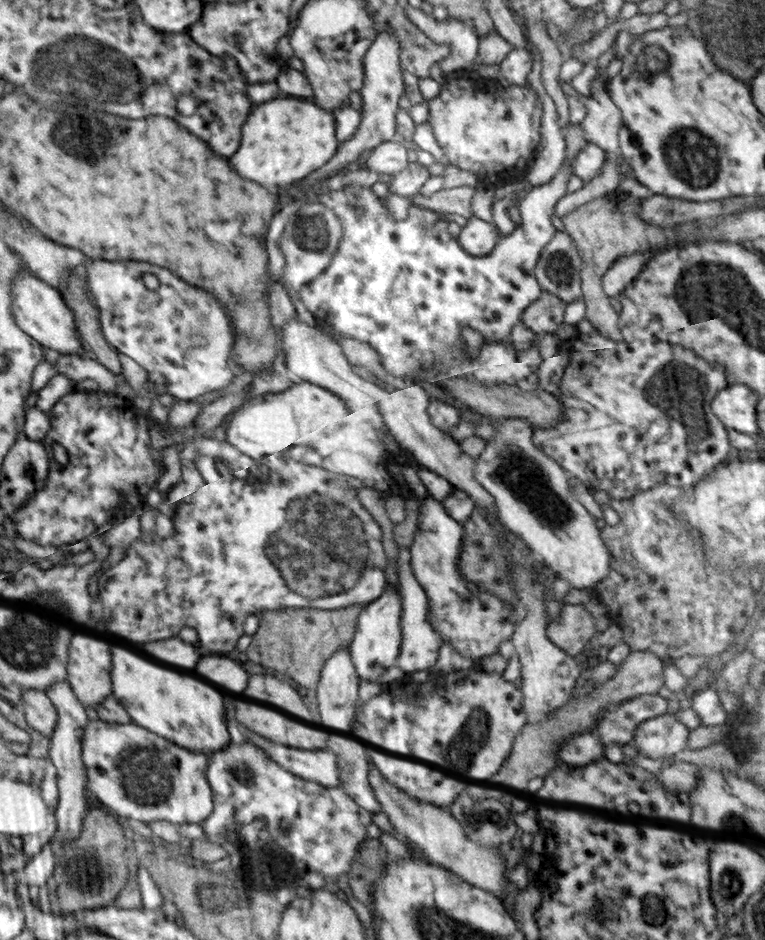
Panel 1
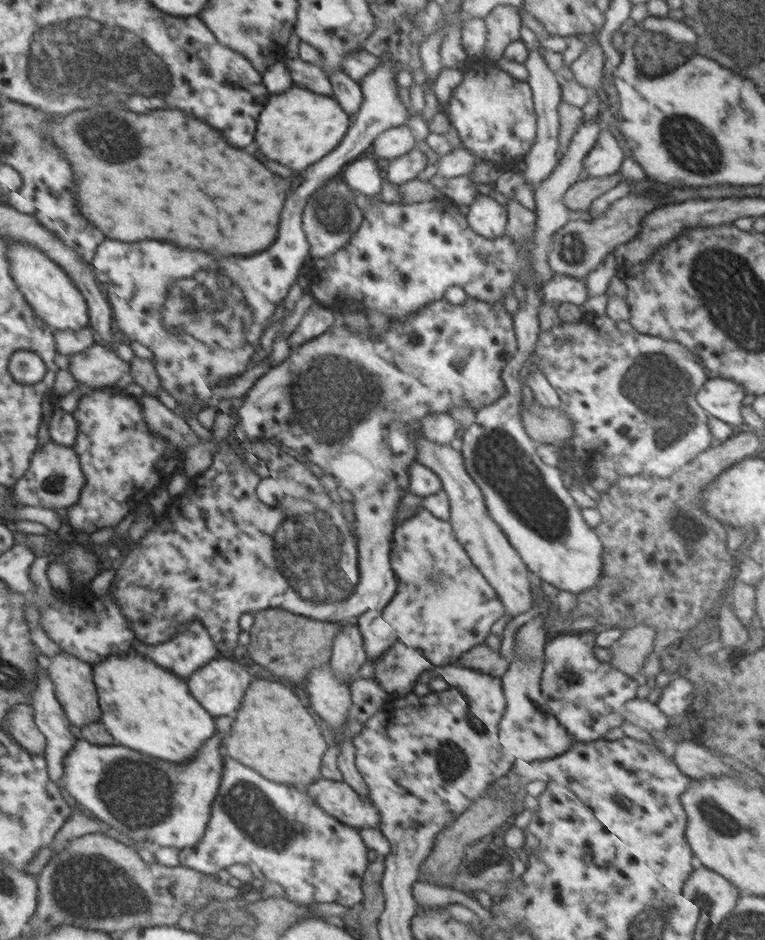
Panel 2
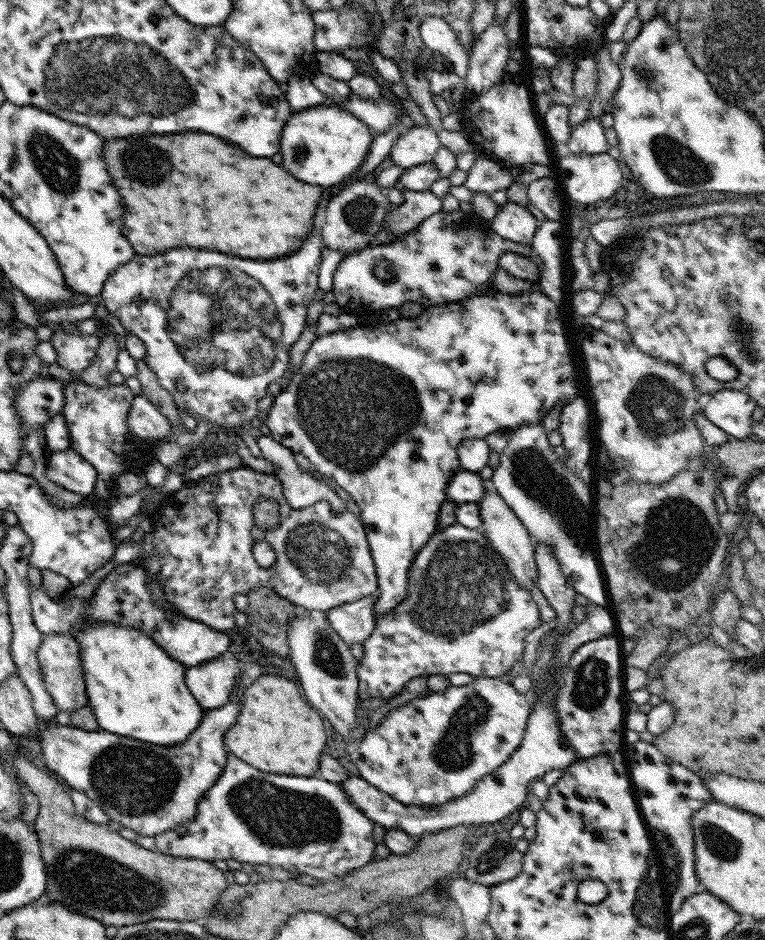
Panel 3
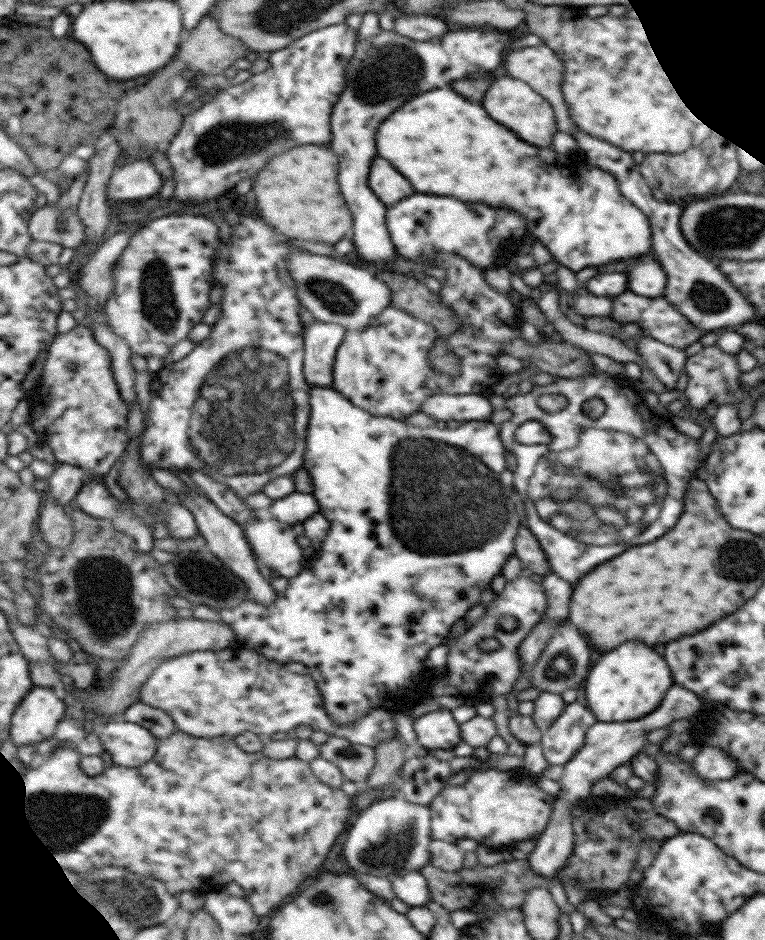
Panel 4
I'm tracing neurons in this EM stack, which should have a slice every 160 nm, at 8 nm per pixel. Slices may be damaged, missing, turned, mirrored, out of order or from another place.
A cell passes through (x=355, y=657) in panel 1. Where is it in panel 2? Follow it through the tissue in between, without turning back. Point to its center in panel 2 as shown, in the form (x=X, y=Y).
(x=349, y=401)

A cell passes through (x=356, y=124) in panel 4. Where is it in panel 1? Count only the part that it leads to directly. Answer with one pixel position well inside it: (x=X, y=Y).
(x=142, y=779)

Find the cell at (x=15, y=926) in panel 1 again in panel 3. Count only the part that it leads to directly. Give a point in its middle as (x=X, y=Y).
(x=6, y=856)

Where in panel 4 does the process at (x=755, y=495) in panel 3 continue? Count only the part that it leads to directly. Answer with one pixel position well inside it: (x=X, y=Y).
(x=35, y=721)

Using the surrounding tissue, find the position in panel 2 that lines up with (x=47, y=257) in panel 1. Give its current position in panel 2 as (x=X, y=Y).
(x=71, y=256)

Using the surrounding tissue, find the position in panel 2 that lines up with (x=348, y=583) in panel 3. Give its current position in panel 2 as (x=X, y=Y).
(x=349, y=594)

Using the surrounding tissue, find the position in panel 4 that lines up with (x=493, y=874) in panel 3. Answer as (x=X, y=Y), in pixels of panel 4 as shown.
(x=57, y=209)

